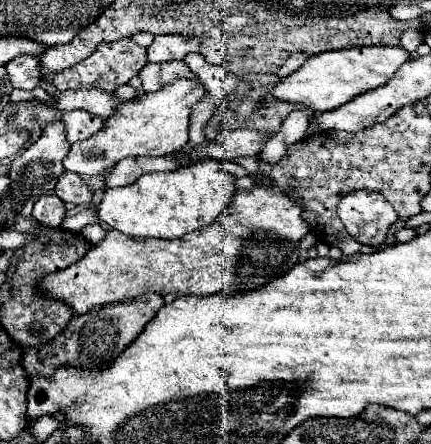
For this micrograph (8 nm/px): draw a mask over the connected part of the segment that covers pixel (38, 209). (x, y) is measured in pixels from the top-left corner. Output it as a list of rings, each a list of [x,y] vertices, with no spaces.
[[[43,195],[33,207],[33,217],[47,227],[59,227],[65,219],[65,203],[57,195]]]

